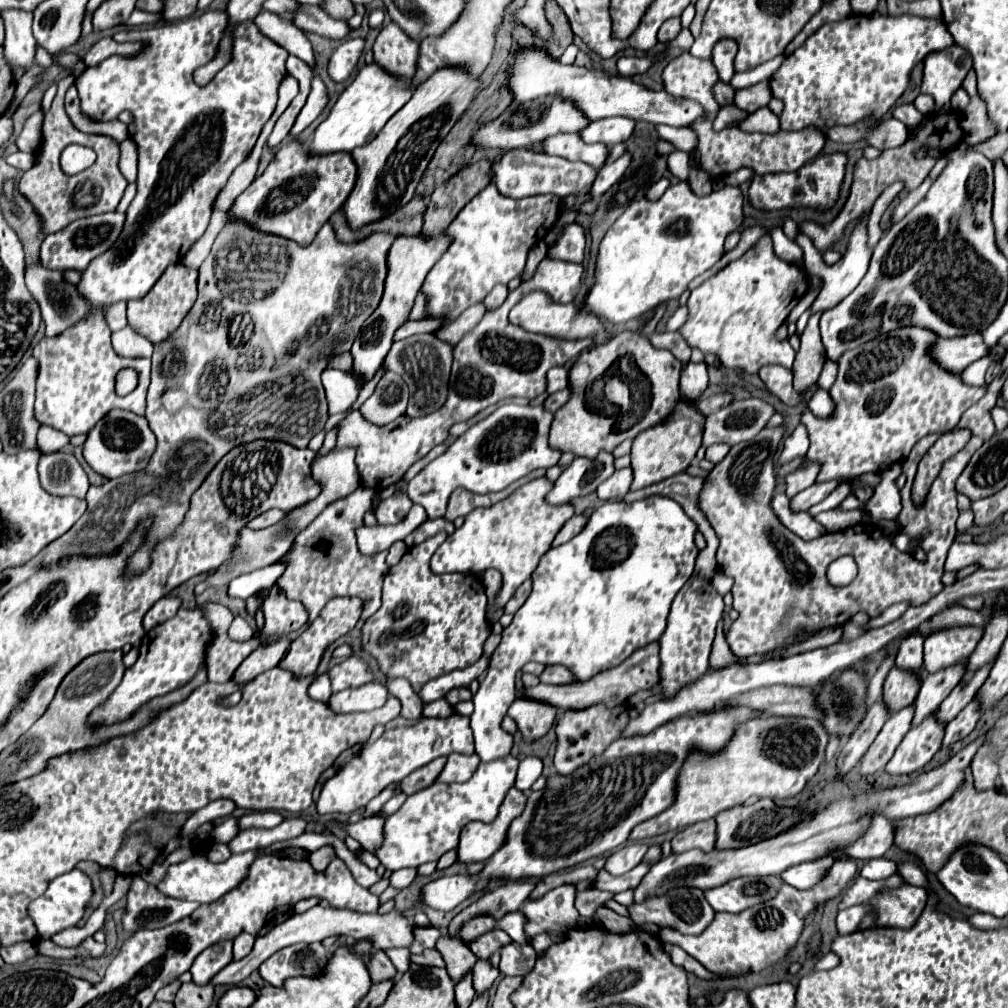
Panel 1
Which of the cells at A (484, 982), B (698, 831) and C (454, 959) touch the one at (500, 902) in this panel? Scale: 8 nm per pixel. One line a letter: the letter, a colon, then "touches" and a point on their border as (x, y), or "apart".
A: apart
B: apart
C: touches (450, 936)

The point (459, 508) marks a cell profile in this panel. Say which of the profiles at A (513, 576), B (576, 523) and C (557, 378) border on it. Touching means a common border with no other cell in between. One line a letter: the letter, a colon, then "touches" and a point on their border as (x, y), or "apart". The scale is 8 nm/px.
A: touches (505, 497)
B: apart
C: apart

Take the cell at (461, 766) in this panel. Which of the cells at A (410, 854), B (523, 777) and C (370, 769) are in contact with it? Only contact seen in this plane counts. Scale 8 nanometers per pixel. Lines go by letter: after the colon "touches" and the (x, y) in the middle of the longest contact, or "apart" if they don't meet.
A: touches (459, 782)
B: apart
C: touches (460, 753)

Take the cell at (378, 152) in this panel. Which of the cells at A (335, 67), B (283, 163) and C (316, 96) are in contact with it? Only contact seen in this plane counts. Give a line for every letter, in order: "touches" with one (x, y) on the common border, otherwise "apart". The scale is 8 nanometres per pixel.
A: apart
B: touches (355, 179)
C: apart

